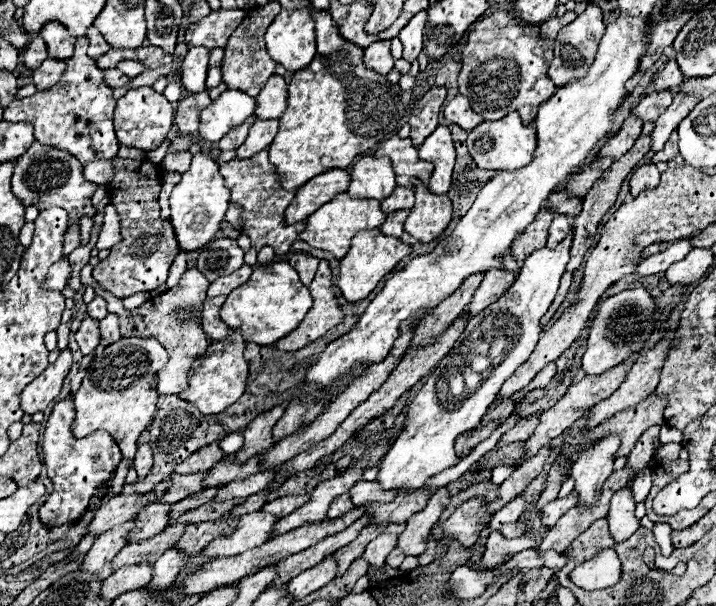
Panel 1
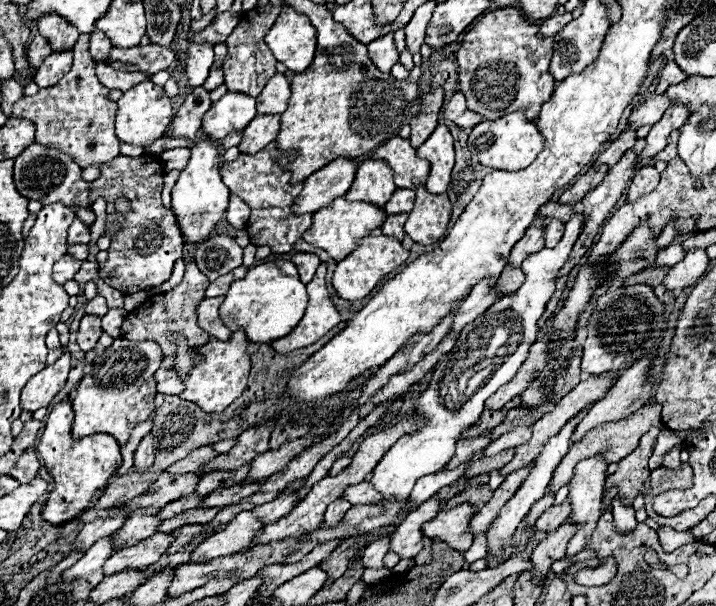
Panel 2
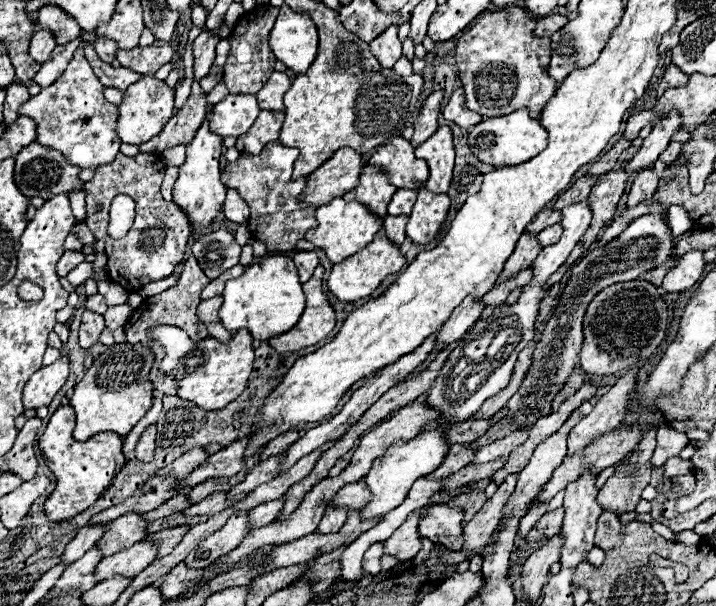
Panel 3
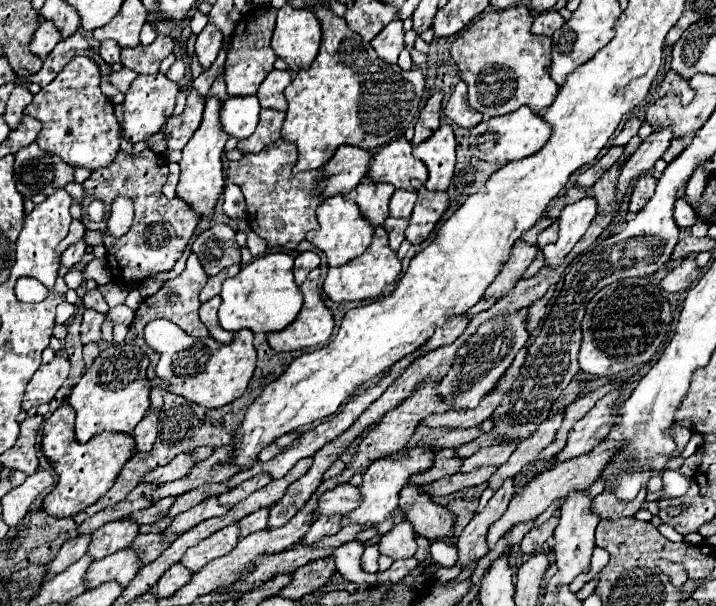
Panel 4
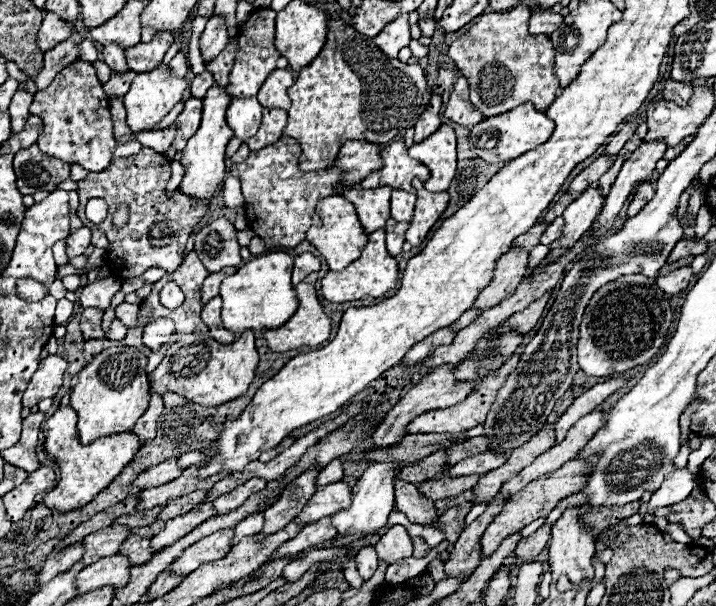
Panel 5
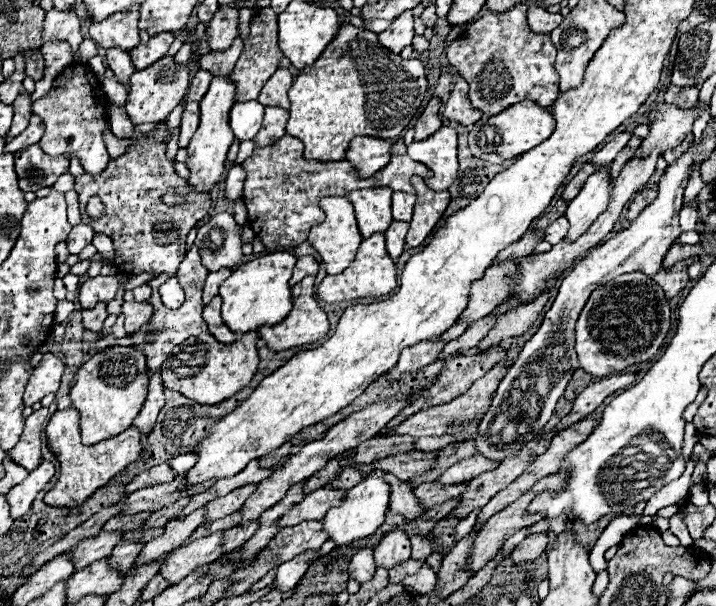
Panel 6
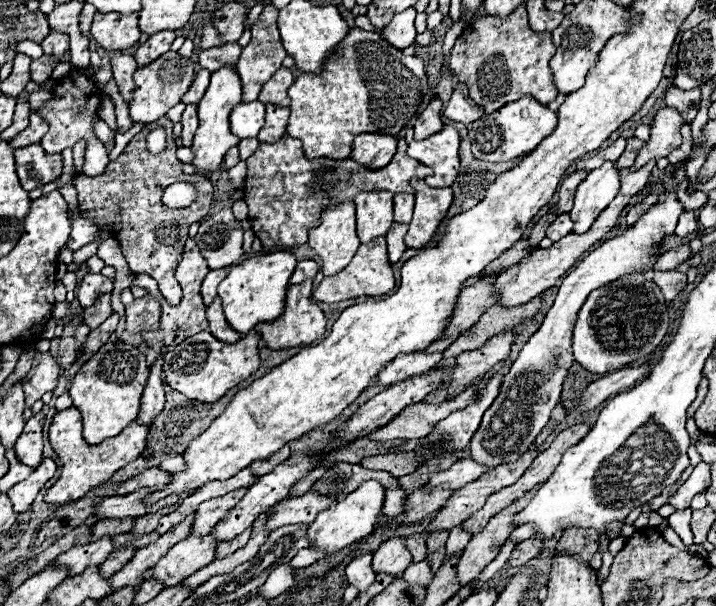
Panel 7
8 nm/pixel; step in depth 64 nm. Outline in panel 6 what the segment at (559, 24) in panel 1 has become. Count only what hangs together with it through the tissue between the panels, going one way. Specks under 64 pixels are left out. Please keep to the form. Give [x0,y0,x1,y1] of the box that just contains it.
[528,4,562,34]

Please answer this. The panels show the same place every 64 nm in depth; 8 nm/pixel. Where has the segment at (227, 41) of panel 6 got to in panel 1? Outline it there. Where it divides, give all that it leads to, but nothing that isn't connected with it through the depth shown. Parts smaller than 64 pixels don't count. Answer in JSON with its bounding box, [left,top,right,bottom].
[182,46,210,92]

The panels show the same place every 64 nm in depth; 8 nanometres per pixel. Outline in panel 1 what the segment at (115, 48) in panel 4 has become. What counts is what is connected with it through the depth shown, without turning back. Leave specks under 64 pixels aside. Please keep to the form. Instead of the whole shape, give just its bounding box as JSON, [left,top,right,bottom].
[86,26,110,60]

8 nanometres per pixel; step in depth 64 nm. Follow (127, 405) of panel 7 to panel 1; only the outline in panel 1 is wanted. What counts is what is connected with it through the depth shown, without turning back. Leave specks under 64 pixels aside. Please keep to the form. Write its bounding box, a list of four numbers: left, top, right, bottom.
[72,338,168,458]

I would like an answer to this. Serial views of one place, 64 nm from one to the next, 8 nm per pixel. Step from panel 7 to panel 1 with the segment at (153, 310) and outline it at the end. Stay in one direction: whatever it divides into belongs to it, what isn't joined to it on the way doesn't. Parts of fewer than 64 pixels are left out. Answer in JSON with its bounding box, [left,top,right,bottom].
[100,314,120,344]

